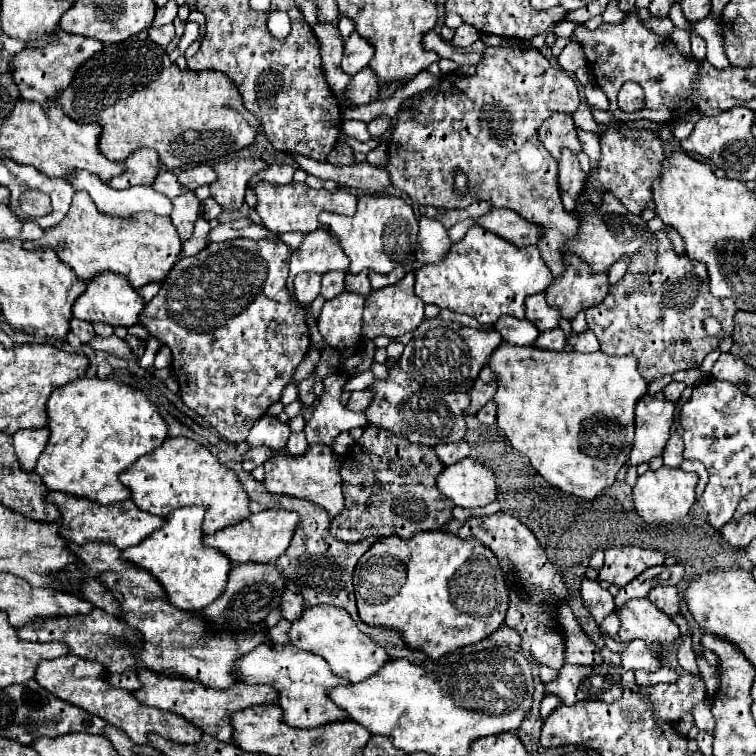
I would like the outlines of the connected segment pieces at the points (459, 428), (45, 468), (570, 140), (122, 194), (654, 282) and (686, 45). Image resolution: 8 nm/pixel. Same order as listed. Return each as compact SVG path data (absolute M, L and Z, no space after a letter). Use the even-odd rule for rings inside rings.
M394 364L388 372L388 380L376 380L370 390L376 392L374 402L366 408L366 416L370 424L378 424L394 432L396 436L406 436L412 442L436 446L446 442L458 442L466 434L464 412L470 404L468 394L458 392L438 392L434 388L422 388L416 380L408 380L406 374L398 372L398 364Z
M78 378L64 388L56 388L48 402L48 430L50 438L44 452L38 458L34 472L42 478L48 490L58 490L64 494L72 494L78 498L88 498L98 504L116 504L128 498L128 488L120 484L118 476L126 470L126 466L134 464L140 456L158 448L168 432L166 422L158 414L156 406L140 392L126 384L114 380L100 380L100 378Z
M564 114L550 116L550 120L546 120L540 126L538 138L544 144L544 148L552 154L552 158L556 162L560 160L560 154L562 154L564 148L568 148L574 154L582 152L582 146L580 146L580 140L576 136L572 116L564 116Z
M74 172L74 176L70 176L70 184L74 186L74 190L86 190L102 212L122 218L130 218L138 212L154 212L164 216L166 196L154 192L154 188L114 190L108 188L108 184L102 184L98 176L90 172Z
M656 232L654 240L650 240L650 248L658 248L654 256L650 252L642 252L642 256L632 256L632 262L628 264L628 272L610 286L606 300L590 312L586 312L588 328L596 334L600 342L600 350L606 354L630 354L638 360L638 372L646 382L652 382L652 378L660 378L664 374L674 374L678 370L688 368L700 368L702 360L718 348L720 338L704 334L704 318L714 316L722 324L722 332L730 332L734 328L734 302L732 300L718 300L708 290L708 272L704 264L698 264L690 260L688 256L678 256L672 248L672 242L668 240L666 232ZM646 272L650 272L650 280L646 280Z
M674 28L674 32L670 34L670 38L674 40L676 48L680 52L686 52L686 56L690 54L690 32L684 30L684 28Z

